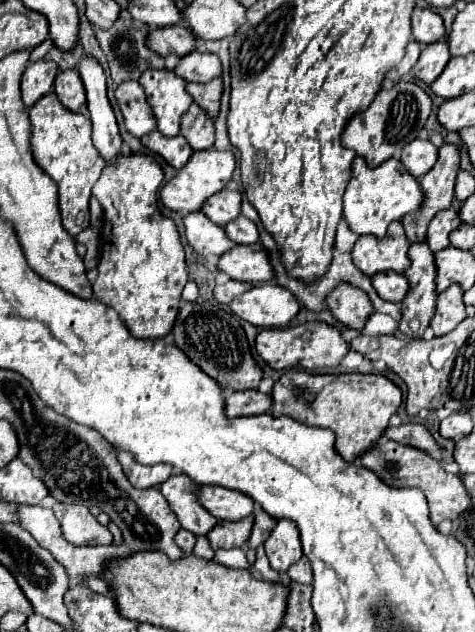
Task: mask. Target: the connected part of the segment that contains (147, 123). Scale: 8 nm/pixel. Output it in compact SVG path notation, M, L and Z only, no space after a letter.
M124 81L122 85L118 85L116 101L124 115L128 133L132 133L134 137L142 137L144 133L150 133L156 129L156 121L146 101L144 89L136 81Z

